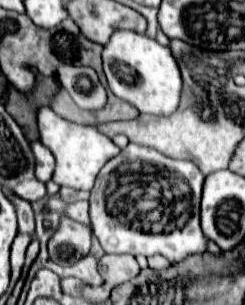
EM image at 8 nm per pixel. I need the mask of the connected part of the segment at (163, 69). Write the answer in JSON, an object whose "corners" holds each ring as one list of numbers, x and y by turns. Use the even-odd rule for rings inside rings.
{"corners":[[117,31,103,49,103,69,107,75,109,89,139,113,169,117,177,111,183,91,181,71,171,49,159,45,147,35,135,31]]}

